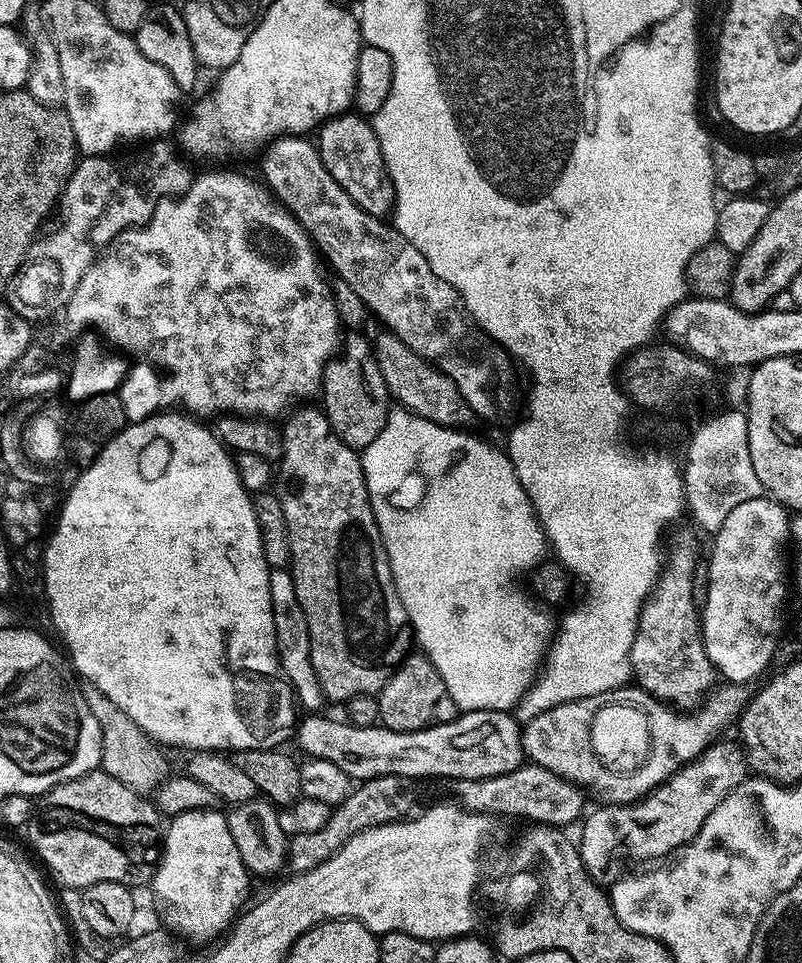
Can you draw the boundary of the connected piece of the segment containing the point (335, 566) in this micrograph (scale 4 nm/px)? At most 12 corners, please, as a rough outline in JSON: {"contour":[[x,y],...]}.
{"contour":[[319,407],[274,472],[325,701],[410,648],[364,465]]}

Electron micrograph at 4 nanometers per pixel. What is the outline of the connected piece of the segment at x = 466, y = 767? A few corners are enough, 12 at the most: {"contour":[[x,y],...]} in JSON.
{"contour":[[461,711],[413,732],[308,714],[294,740],[356,782],[510,774],[508,712]]}

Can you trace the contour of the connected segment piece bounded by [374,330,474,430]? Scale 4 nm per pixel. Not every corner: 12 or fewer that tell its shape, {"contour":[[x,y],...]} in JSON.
{"contour":[[380,330],[374,351],[399,407],[464,430],[472,407],[452,379]]}

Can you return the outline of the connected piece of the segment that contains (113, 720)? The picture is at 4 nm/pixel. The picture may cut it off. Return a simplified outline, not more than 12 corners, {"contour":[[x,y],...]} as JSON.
{"contour":[[80,689],[100,726],[101,769],[140,796],[170,774],[165,751],[102,690]]}

